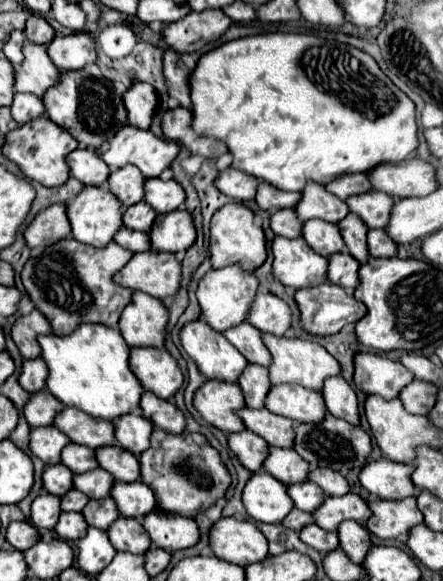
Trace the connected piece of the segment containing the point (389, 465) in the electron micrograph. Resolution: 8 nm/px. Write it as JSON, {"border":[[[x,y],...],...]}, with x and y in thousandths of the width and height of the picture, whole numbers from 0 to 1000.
{"border":[[[853,790],[813,811],[813,831],[831,849],[858,859],[916,859],[935,845],[935,835],[926,828],[930,811],[935,800]]]}

